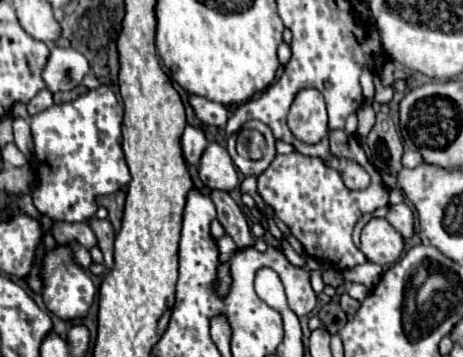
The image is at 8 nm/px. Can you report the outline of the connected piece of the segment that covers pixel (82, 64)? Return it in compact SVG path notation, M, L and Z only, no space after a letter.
M51 46L51 54L47 58L41 78L47 90L61 92L79 86L87 72L89 72L89 64L85 56L81 56L81 52L71 48Z

